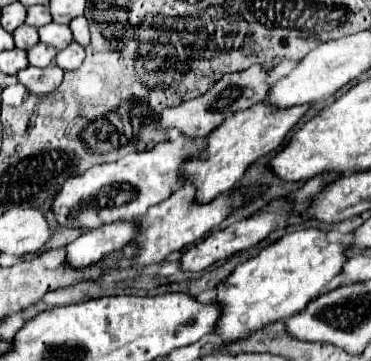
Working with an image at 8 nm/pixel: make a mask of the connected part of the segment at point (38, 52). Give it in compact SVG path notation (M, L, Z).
M38 42L36 46L32 46L30 50L28 50L28 62L32 64L32 66L40 66L40 68L46 68L46 66L50 66L52 62L54 62L54 58L56 58L56 48L52 48L52 46L46 46L46 44L42 44L42 42Z

